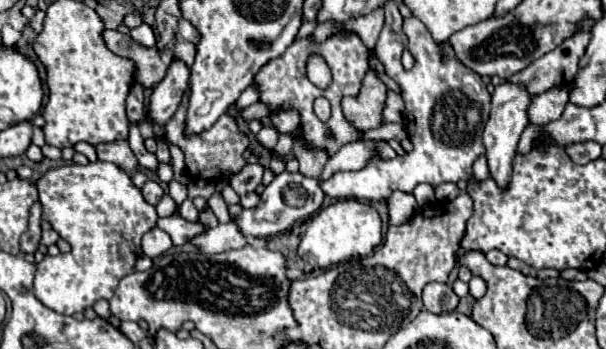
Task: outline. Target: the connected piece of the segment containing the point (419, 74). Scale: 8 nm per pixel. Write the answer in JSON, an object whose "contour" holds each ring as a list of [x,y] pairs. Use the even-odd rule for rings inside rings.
{"contour":[[[407,18],[403,22],[403,32],[407,34],[407,48],[411,56],[415,58],[415,64],[411,70],[403,70],[403,66],[397,66],[397,70],[389,70],[387,66],[387,76],[393,78],[399,88],[401,88],[401,98],[405,102],[405,126],[409,130],[409,138],[413,142],[413,150],[409,156],[399,156],[395,160],[385,160],[385,158],[371,158],[365,168],[357,172],[335,172],[329,180],[321,184],[323,192],[333,198],[357,198],[357,200],[385,200],[391,196],[393,190],[403,190],[403,192],[413,192],[413,188],[419,182],[427,182],[431,186],[437,186],[441,182],[457,182],[457,180],[469,180],[471,178],[471,166],[477,156],[485,152],[483,144],[483,128],[489,120],[489,110],[491,110],[491,94],[487,92],[485,84],[475,72],[469,72],[469,68],[457,64],[457,58],[449,48],[445,48],[447,54],[447,64],[441,64],[441,48],[439,44],[433,42],[429,30],[419,18]],[[473,74],[475,82],[463,84],[463,76]]]}

